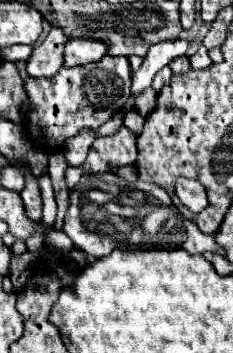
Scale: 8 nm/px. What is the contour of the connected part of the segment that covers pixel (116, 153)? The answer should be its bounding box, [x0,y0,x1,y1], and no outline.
[65,126,137,190]

